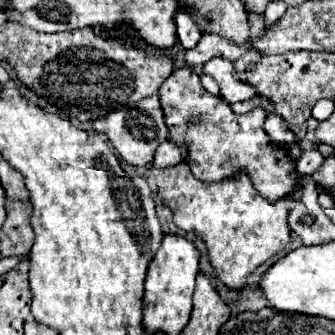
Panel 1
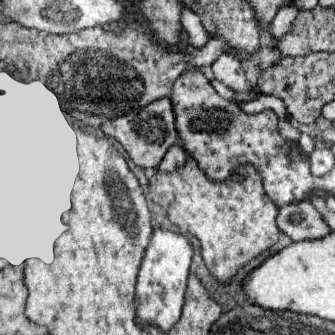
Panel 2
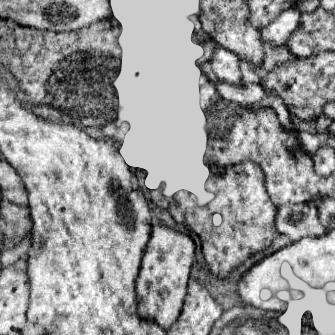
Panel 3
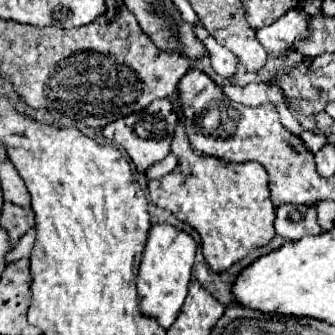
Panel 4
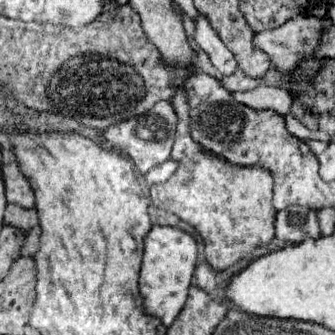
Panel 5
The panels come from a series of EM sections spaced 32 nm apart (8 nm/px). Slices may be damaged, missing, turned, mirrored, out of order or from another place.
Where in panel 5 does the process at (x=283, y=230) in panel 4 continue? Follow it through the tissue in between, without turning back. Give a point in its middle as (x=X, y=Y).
(x=296, y=223)

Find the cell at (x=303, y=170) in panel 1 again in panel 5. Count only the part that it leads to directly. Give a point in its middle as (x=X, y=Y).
(x=330, y=163)

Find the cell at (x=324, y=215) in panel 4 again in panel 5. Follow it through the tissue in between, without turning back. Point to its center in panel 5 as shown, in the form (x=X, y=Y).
(x=327, y=216)

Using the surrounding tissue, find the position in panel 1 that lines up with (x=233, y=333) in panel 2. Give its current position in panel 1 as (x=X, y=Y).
(x=242, y=334)

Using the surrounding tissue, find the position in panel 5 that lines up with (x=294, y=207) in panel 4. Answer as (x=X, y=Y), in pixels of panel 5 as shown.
(x=296, y=210)

